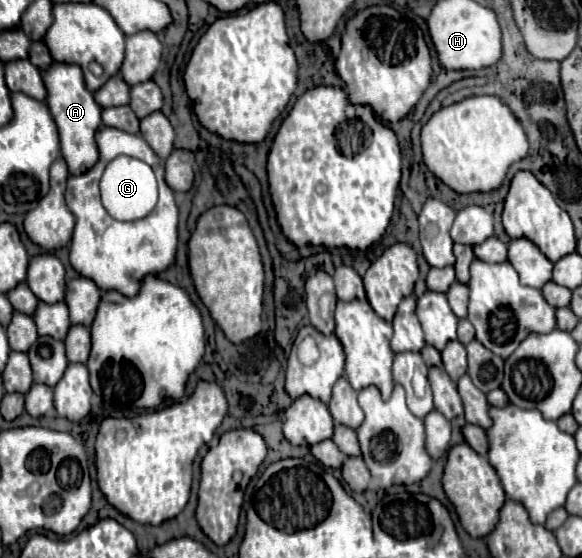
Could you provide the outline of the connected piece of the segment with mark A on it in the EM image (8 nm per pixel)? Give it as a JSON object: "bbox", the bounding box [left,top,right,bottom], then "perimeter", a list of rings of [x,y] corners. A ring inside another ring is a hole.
{"bbox":[45,62,101,174],"perimeter":[[[53,62],[45,72],[45,86],[49,88],[47,106],[59,128],[61,154],[69,166],[71,174],[83,174],[93,168],[99,160],[99,150],[95,144],[95,132],[101,126],[101,106],[95,102],[93,94],[85,88],[83,70],[75,64],[57,64]]]}

